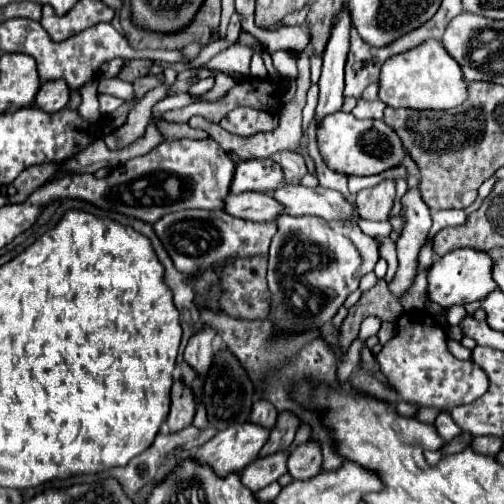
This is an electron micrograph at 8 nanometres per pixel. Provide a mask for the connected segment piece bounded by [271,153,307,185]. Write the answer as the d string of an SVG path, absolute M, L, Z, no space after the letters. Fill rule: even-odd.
M277 153L271 159L283 167L285 183L297 185L301 181L301 177L307 173L307 165L305 165L303 157L295 157L293 153Z

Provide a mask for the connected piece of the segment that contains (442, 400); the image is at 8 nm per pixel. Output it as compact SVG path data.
M405 311L397 321L397 333L375 355L381 373L399 397L411 405L451 411L453 407L473 403L487 391L487 375L473 361L459 361L447 351L443 327L427 311Z

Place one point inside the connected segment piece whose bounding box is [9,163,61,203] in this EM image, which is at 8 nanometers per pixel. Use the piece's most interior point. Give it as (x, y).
(33, 177)

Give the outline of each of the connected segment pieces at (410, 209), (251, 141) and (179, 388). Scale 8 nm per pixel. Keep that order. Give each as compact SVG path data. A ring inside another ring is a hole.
M417 187L407 189L407 193L401 197L401 211L405 213L405 227L397 241L399 267L393 281L389 283L389 291L399 299L407 295L407 291L415 281L417 267L419 267L417 255L431 229L429 207L421 201Z
M303 51L299 57L297 57L297 67L299 67L299 75L297 75L297 93L295 97L281 109L281 121L279 121L279 127L275 131L269 131L269 133L255 133L255 135L249 135L249 137L239 137L239 135L233 135L229 131L225 131L221 125L205 119L205 117L193 117L189 119L189 125L191 127L197 127L197 129L203 129L209 137L213 137L225 151L235 151L239 159L267 159L271 157L273 153L277 151L293 151L297 155L303 155L301 153L301 135L303 135L303 127L301 127L301 111L303 111L303 105L305 105L305 95L307 95L307 89L311 85L309 81L309 53Z
M177 377L171 389L171 413L163 425L163 431L179 431L189 425L195 417L195 409L197 405L193 399L193 389Z

